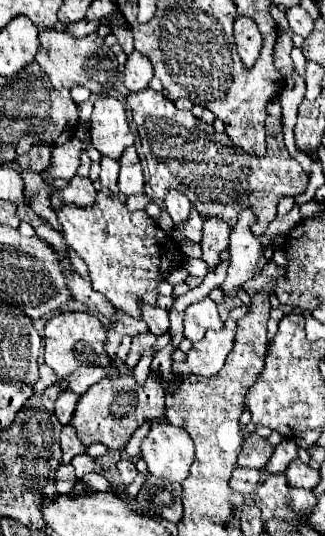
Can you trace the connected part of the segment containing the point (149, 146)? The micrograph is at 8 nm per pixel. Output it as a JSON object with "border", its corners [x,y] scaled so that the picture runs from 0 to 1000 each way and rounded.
{"border":[[[462,162],[431,174],[394,174],[388,196],[425,233],[474,368],[505,371],[511,356],[542,353],[591,375],[622,409],[677,405],[714,427],[720,412],[732,412],[732,394],[769,386],[788,401],[775,431],[806,442],[849,405],[855,371],[874,364],[923,364],[948,349],[948,326],[886,285],[855,226],[837,229],[837,278],[825,278],[806,297],[769,297],[708,267],[702,252],[658,248],[658,241],[609,226],[591,207],[542,203],[523,185]]]}

